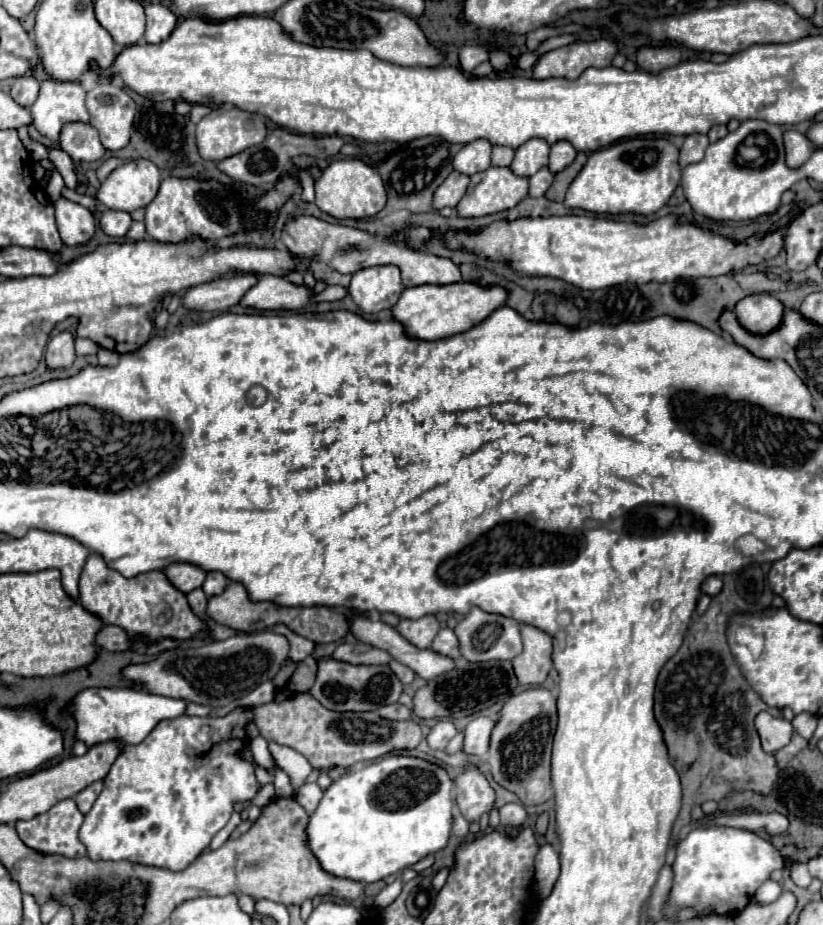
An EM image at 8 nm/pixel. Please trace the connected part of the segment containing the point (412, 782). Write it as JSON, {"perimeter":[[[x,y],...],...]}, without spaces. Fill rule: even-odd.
{"perimeter":[[[387,754],[383,756],[383,760],[371,762],[357,772],[341,776],[325,790],[317,810],[309,818],[309,846],[325,872],[341,878],[351,878],[363,884],[377,882],[391,874],[399,874],[403,868],[417,864],[429,854],[443,850],[451,836],[453,806],[453,780],[443,766],[413,756]]]}

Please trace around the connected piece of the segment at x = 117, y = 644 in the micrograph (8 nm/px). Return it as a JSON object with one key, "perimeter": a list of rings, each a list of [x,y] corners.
{"perimeter":[[[103,626],[99,630],[99,634],[95,636],[95,644],[99,648],[103,648],[103,650],[121,652],[121,650],[129,650],[131,648],[131,638],[119,626]]]}

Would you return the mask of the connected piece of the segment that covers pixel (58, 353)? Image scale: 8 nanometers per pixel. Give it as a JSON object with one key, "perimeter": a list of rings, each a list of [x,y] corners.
{"perimeter":[[[59,332],[57,336],[53,336],[49,340],[47,352],[45,352],[47,366],[51,366],[51,368],[69,368],[75,360],[73,342],[75,342],[75,338],[71,336],[71,332]]]}

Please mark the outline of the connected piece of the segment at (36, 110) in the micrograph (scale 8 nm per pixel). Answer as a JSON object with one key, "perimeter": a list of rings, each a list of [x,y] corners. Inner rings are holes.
{"perimeter":[[[43,80],[39,98],[29,108],[33,126],[39,134],[59,144],[59,134],[67,122],[89,122],[85,108],[85,90],[79,82]]]}

